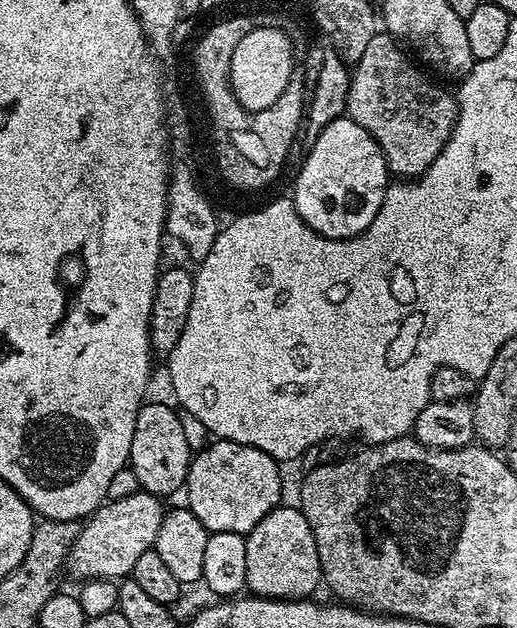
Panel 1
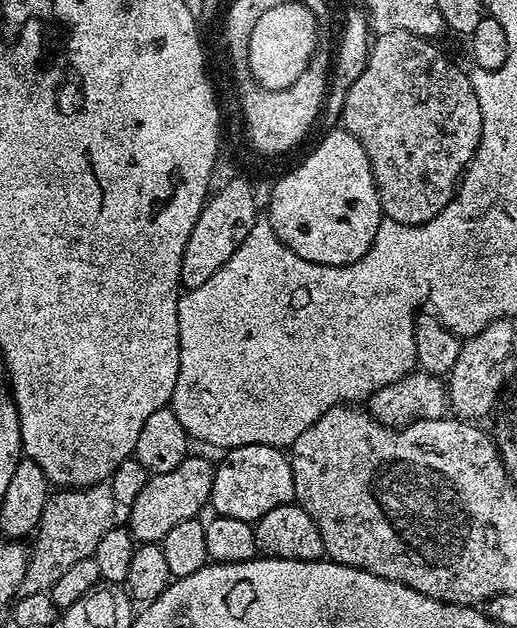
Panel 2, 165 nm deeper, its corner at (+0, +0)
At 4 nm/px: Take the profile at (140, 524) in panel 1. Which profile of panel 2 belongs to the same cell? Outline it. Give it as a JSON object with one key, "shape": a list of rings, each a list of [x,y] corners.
{"shape":[[[189,454],[181,464],[174,466],[174,470],[149,475],[146,486],[142,486],[142,494],[138,494],[138,498],[134,498],[127,509],[126,527],[132,539],[154,544],[163,541],[164,536],[170,534],[174,526],[178,526],[178,522],[197,519],[201,515],[200,511],[209,507],[215,473],[213,461],[208,461],[204,456]]]}

